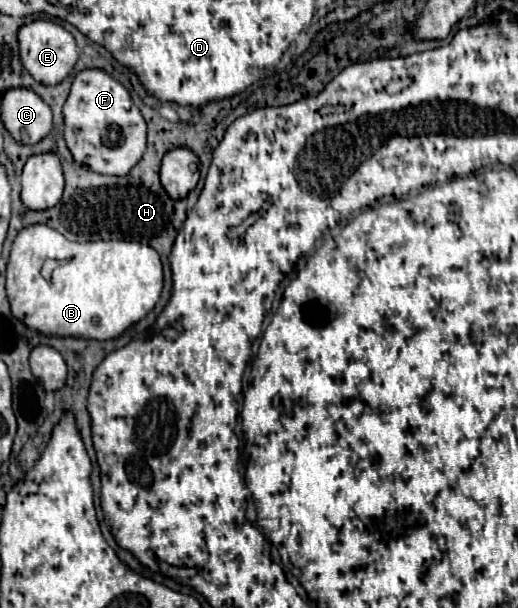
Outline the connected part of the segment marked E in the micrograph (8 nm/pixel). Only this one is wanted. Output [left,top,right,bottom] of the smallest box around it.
[18,20,78,84]

